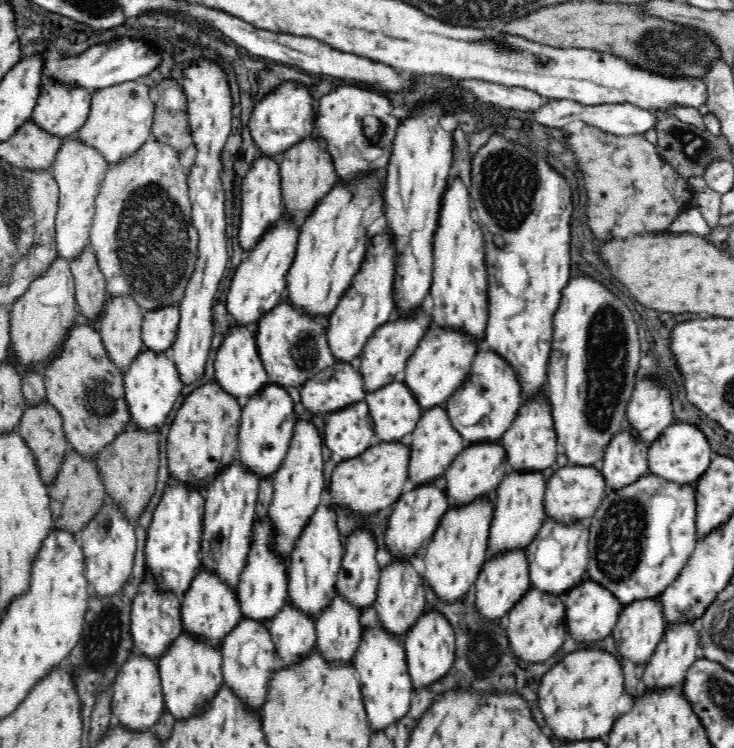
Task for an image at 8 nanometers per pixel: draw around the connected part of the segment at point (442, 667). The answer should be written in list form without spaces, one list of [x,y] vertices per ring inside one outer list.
[[[426,610],[415,627],[407,632],[406,638],[401,642],[404,647],[405,661],[408,669],[408,676],[412,681],[414,691],[428,688],[436,682],[440,682],[454,666],[456,654],[456,643],[454,631],[440,614]]]

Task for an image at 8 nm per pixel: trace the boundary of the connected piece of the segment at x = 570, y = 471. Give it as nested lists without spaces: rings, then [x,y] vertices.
[[[565,466],[552,474],[546,483],[543,500],[545,516],[560,525],[582,525],[582,522],[591,519],[601,508],[607,493],[599,468]]]

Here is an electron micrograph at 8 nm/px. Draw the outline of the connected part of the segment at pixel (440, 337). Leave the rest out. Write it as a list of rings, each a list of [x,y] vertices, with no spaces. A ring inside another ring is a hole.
[[[430,320],[425,327],[424,336],[408,359],[401,381],[421,412],[442,407],[457,389],[464,386],[475,356],[476,349],[460,333],[449,333],[449,330],[436,326]]]

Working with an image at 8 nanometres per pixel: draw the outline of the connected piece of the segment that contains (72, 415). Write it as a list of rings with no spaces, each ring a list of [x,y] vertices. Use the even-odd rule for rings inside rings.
[[[78,323],[64,343],[62,353],[54,358],[42,377],[48,404],[60,415],[71,450],[84,461],[94,462],[98,454],[120,438],[130,425],[124,379],[113,370],[112,361],[105,356],[104,345],[95,327]]]

